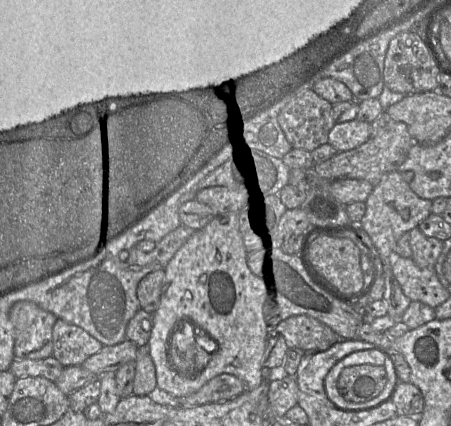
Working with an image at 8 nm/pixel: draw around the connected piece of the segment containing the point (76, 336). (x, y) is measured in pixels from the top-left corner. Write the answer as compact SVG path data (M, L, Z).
M57 319L53 327L53 355L64 367L69 365L81 365L91 355L98 353L103 344L90 335L83 328Z

